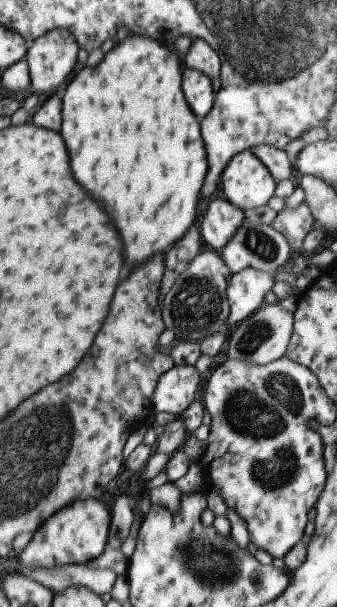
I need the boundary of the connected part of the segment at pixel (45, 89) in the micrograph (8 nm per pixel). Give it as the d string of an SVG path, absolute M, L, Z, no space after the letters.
M50 30L36 38L25 56L33 90L37 94L56 92L66 80L70 80L78 62L76 54L78 44L68 30Z

